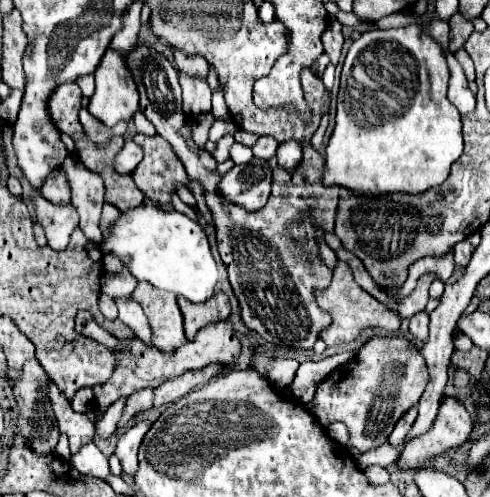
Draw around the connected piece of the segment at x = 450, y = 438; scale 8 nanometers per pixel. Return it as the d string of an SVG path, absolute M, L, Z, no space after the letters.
M444 397L444 403L440 405L440 411L436 415L436 421L434 421L432 429L406 441L402 453L400 453L400 457L396 461L396 467L400 471L416 471L416 469L420 469L428 459L440 457L448 449L456 449L456 447L464 445L468 441L470 433L472 433L472 427L474 427L474 423L472 423L472 417L466 411L466 407L458 399L454 399L454 397Z

